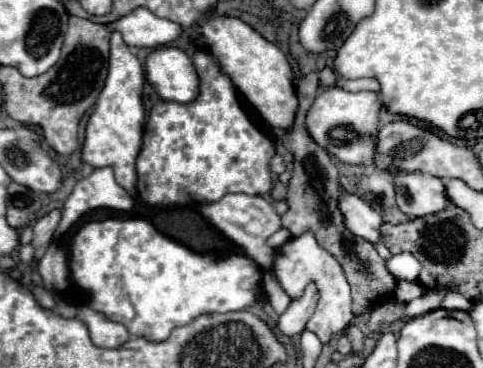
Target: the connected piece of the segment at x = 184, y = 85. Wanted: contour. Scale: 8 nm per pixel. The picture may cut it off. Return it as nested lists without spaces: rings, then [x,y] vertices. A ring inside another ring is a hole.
[[[162,47],[146,59],[146,79],[154,91],[176,103],[190,103],[200,91],[200,79],[196,75],[192,59],[176,47]]]

